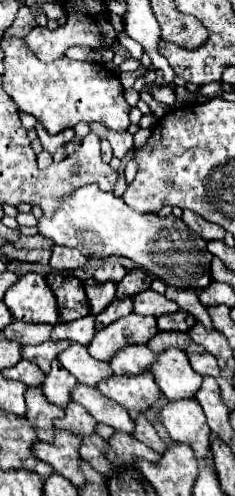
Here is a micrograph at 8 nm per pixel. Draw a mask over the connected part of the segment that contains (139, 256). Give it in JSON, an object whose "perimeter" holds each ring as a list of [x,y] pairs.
{"perimeter":[[[86,185],[70,197],[60,197],[54,215],[40,217],[38,233],[52,239],[56,245],[74,247],[86,257],[128,257],[166,285],[180,289],[204,289],[212,281],[208,267],[212,253],[208,253],[206,241],[196,233],[192,235],[192,229],[182,219],[176,219],[174,215],[160,217],[156,213],[132,211],[120,197],[104,193],[96,185]]]}

